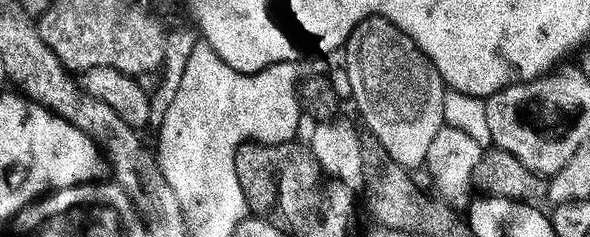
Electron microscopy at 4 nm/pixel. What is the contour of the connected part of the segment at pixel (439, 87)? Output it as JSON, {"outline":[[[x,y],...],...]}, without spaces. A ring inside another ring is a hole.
{"outline":[[[381,16],[366,18],[352,31],[342,49],[343,56],[352,100],[356,103],[357,110],[364,115],[364,124],[372,131],[369,133],[379,141],[384,151],[396,164],[400,164],[407,170],[421,167],[425,163],[434,136],[445,125],[442,102],[446,85],[436,67],[430,62],[430,58],[416,45],[413,38],[398,30],[394,22]]]}

